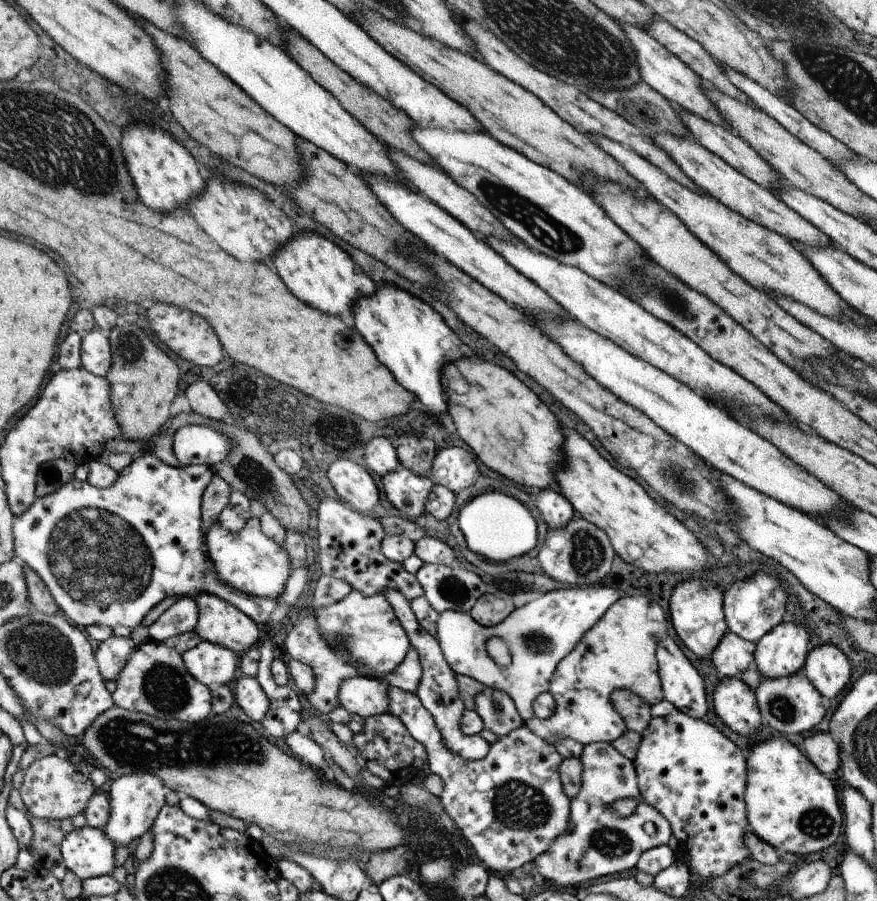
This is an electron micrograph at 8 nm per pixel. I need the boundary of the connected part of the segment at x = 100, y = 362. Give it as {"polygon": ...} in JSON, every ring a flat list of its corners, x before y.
{"polygon":[[98,328,92,329,83,338,82,366,88,372,99,377,105,377,113,367,112,346,109,335]]}

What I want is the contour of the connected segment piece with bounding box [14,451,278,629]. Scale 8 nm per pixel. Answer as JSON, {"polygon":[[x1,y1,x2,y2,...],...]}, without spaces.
{"polygon":[[147,451,142,457,133,460,126,468,120,471,116,482,108,488,96,488,91,485,87,480,80,481,72,479,68,484,64,484,60,490,56,490,48,496,36,497,31,508,24,512,22,516,15,516,15,556,16,559,24,565,32,568,38,576,44,581,48,587,51,595,54,597,58,608,64,611,64,614,76,624,76,626,84,626,87,628,92,625,106,625,110,628,115,627,128,627,129,629,136,628,144,617,156,604,164,600,166,596,189,596,196,598,196,596,203,595,204,592,208,594,219,595,222,600,227,600,228,604,235,605,240,609,240,612,245,612,256,624,264,624,268,622,270,614,274,612,278,599,260,598,259,596,252,596,242,592,240,589,232,588,230,584,224,584,223,580,219,577,217,569,211,560,208,553,207,540,203,530,203,522,200,522,200,504,202,502,202,492,206,492,208,483,211,482,212,476,216,473,214,469,204,465,190,465,187,467,174,467,166,464,159,457,152,452]]}

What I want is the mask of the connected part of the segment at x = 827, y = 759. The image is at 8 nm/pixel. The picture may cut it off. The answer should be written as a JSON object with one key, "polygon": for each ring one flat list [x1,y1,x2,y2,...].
{"polygon":[[816,729,804,739,804,753,824,774,834,774,840,768,840,750,829,732]]}

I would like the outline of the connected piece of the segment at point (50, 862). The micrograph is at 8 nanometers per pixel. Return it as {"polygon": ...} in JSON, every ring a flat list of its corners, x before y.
{"polygon":[[84,813,62,820,42,820,40,818,36,818,36,816,32,816,32,814,27,815,28,820,30,820,30,826,32,826,32,844,30,844,30,848,26,848,26,850,30,852,30,856,34,858,36,863,42,864,50,874,53,874,62,882,64,875,67,872,67,868,63,861,61,844,68,834,87,825]]}

